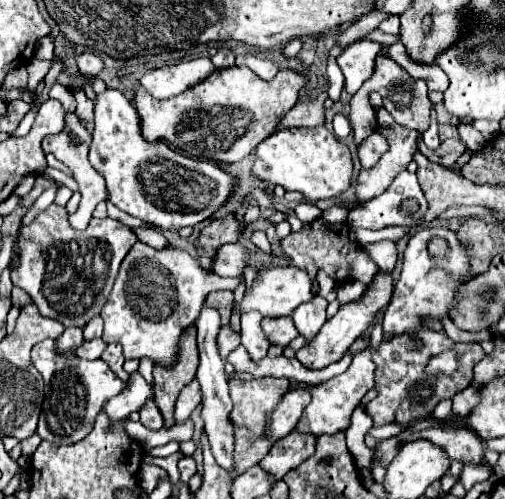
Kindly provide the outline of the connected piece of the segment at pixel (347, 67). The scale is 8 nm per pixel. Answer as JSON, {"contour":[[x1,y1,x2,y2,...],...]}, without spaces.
{"contour":[[359,40,345,48,345,52,337,58,343,74,345,74,345,90,349,94,355,94,361,84,373,74,375,70,375,58,381,52,381,44]]}

